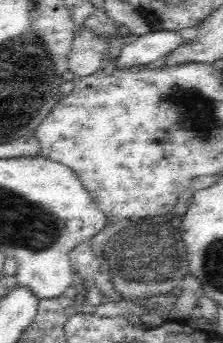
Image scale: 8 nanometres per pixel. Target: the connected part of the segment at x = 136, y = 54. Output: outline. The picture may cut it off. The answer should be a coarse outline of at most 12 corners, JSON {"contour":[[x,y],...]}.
{"contour":[[152,31],[130,39],[117,70],[156,62],[186,39]]}

